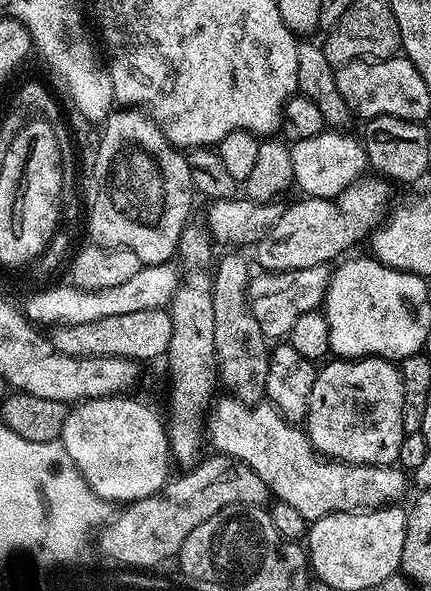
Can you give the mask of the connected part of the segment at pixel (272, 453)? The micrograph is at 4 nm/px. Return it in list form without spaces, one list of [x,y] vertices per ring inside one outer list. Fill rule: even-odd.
[[[231,396],[221,397],[211,409],[207,435],[215,449],[242,460],[268,485],[271,495],[290,504],[309,520],[331,514],[383,510],[399,503],[408,490],[409,475],[399,465],[367,466],[337,462],[318,454],[307,433],[290,423],[271,404],[247,406]]]

